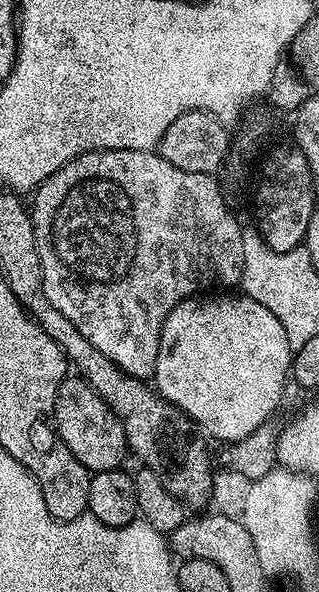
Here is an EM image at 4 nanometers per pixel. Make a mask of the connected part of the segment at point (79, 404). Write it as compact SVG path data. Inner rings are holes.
M63 380L54 403L54 428L64 446L72 450L76 462L80 462L92 474L123 467L122 459L128 456L124 426L117 414L106 405L104 398L100 398L98 391L86 380Z

